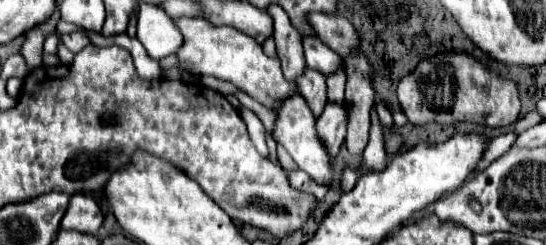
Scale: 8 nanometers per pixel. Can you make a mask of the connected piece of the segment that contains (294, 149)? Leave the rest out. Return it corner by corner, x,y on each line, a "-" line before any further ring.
300,93
288,97
278,109
278,123
276,123
276,129
272,133
272,137
282,143
286,147
286,151
292,155
294,163
298,165
298,169
306,171
316,183
320,185
326,185
330,187
332,181
334,181
334,169
332,169
332,161
330,161
330,155
326,153
326,147
322,145
318,133
316,133
316,117
312,115
308,103
304,101
304,97

